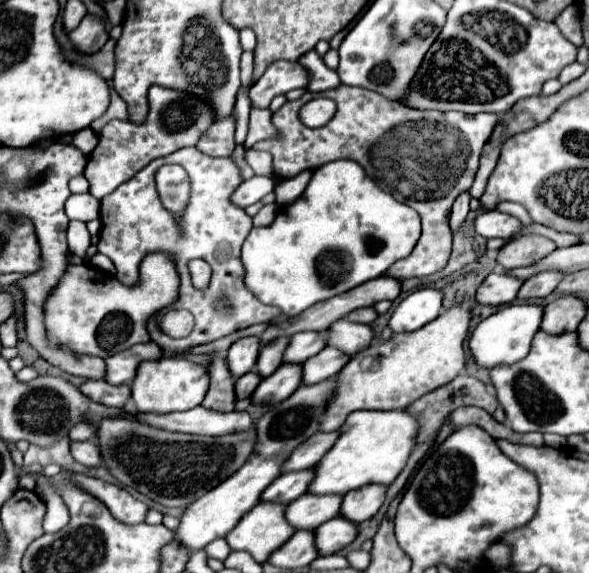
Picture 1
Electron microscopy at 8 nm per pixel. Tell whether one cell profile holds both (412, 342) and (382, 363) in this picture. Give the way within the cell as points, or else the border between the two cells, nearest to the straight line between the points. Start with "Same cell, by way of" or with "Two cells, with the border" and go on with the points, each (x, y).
Same cell, by way of (412, 343)

